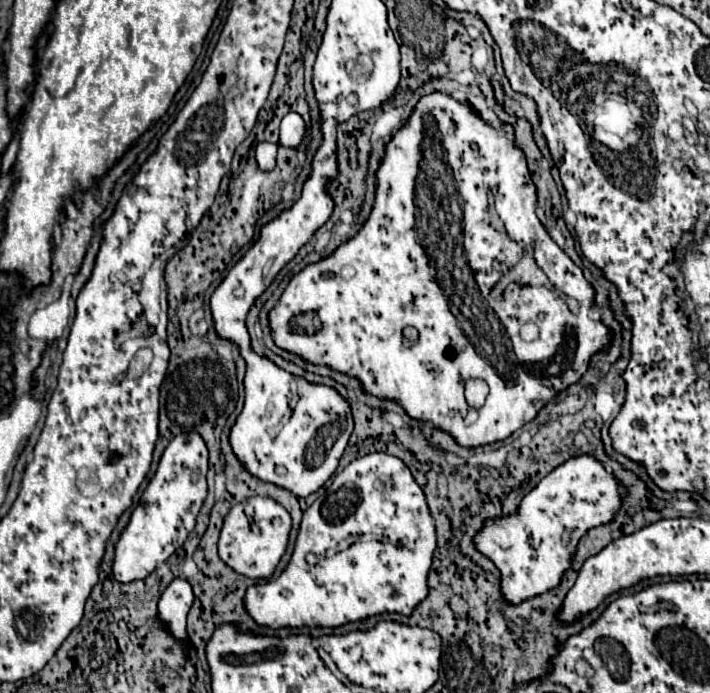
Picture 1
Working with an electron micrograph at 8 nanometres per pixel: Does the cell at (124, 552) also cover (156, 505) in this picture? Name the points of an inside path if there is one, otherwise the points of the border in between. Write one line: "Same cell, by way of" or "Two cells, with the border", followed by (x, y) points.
Same cell, by way of (145, 533)

